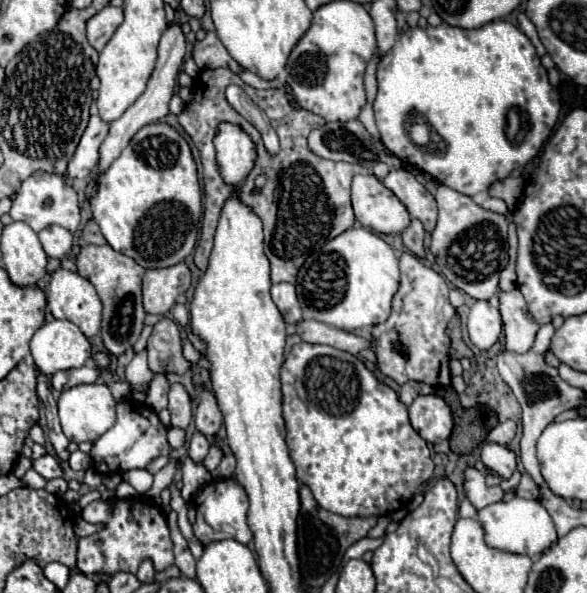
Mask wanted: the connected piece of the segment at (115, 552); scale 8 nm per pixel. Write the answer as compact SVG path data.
M141 498L137 500L111 500L91 502L81 512L85 522L105 524L105 530L81 538L77 552L77 568L83 574L115 574L115 572L137 572L141 560L151 558L155 570L165 570L173 564L173 542L169 538L169 526L163 512Z

